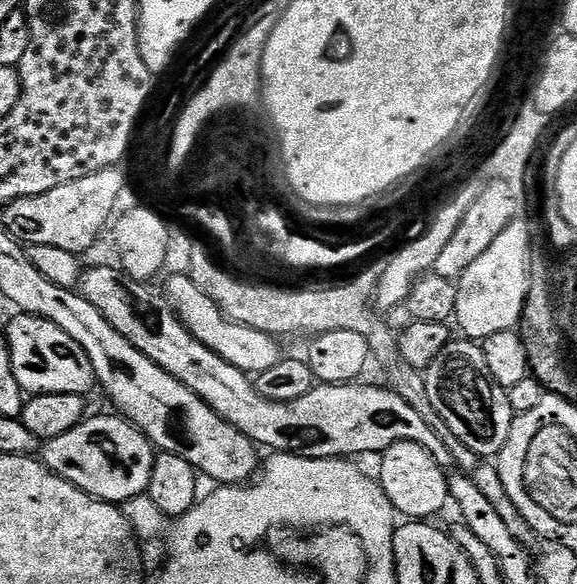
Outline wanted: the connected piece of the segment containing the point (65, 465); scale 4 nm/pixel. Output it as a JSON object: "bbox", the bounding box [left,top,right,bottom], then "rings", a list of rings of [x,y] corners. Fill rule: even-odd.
{"bbox":[39,414,155,505],"rings":[[[120,414],[87,417],[63,437],[44,440],[39,458],[47,469],[105,503],[124,505],[149,490],[155,448],[139,428]]]}

